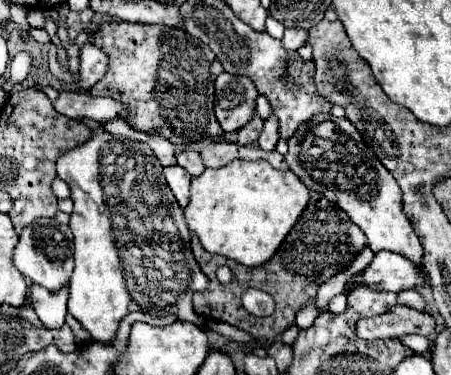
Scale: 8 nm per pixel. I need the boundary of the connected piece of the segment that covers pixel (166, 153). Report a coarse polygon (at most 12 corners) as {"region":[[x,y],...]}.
{"region":[[124,131],[124,137],[138,137],[154,149],[164,167],[176,165],[174,145],[160,135]]}

